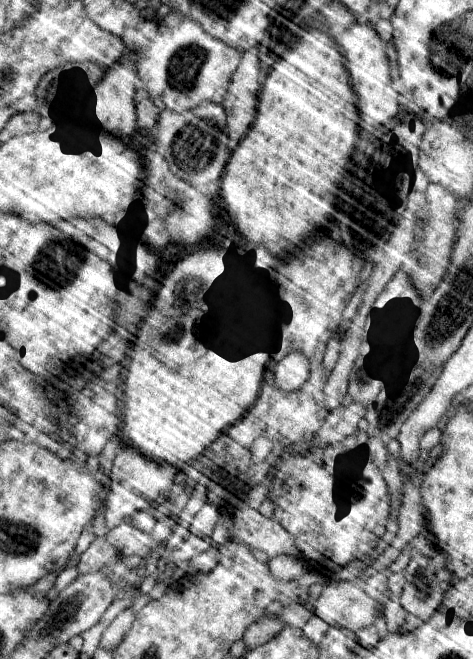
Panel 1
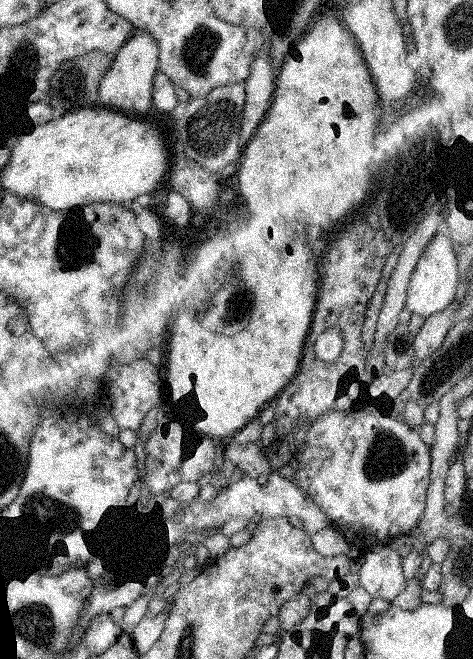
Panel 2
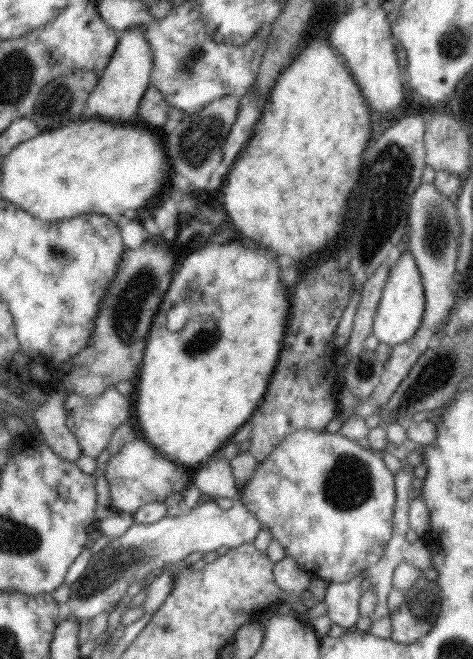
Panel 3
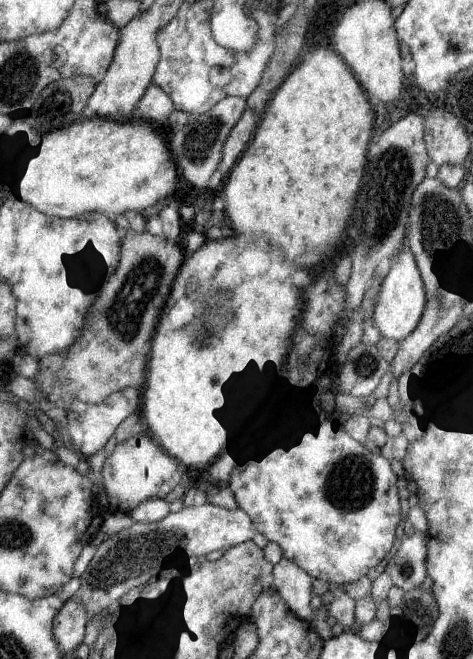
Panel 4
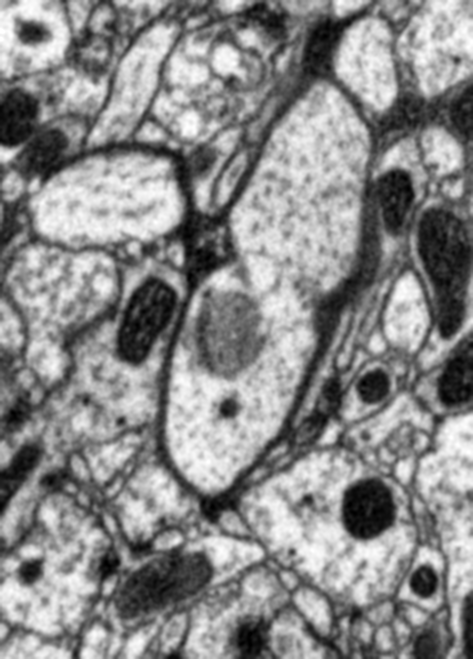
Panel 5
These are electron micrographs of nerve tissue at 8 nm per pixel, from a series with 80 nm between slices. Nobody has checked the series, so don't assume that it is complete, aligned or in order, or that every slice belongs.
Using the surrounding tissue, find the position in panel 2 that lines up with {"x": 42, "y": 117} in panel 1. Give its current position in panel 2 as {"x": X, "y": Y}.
{"x": 56, "y": 104}

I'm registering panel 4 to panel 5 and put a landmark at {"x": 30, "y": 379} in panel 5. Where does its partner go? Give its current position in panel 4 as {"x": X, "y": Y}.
{"x": 22, "y": 340}

